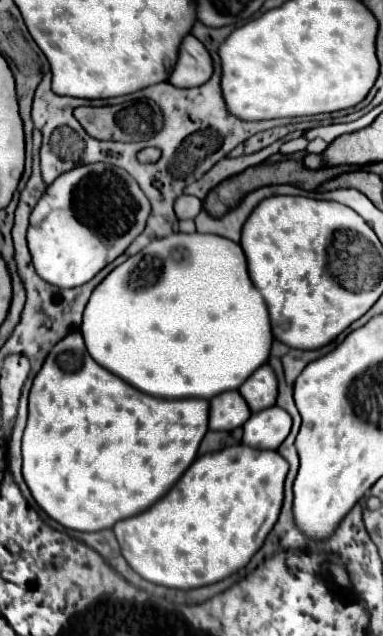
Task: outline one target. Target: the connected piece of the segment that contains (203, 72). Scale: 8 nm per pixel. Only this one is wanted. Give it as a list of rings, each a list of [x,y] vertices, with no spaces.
[[[187,34],[179,46],[177,64],[169,76],[169,82],[177,88],[201,86],[213,74],[211,56],[205,46],[191,34]]]

